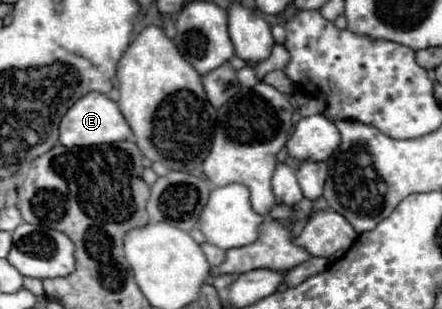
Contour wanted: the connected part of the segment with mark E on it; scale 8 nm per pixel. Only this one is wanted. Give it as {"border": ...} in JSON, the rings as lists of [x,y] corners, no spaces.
{"border":[[[95,91],[87,93],[77,103],[73,103],[59,123],[59,143],[65,147],[89,147],[101,143],[117,143],[125,139],[133,139],[133,133],[127,121],[123,119],[117,103],[111,101],[107,95]]]}

